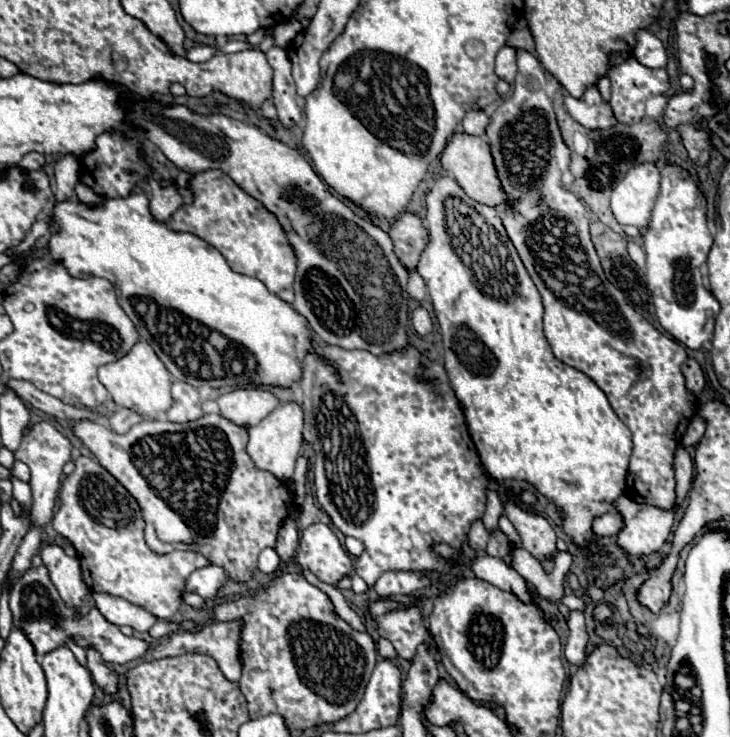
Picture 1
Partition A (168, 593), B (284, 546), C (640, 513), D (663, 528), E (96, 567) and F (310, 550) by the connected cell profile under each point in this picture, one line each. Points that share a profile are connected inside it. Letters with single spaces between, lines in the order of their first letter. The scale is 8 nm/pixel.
A E
B
C D
F

